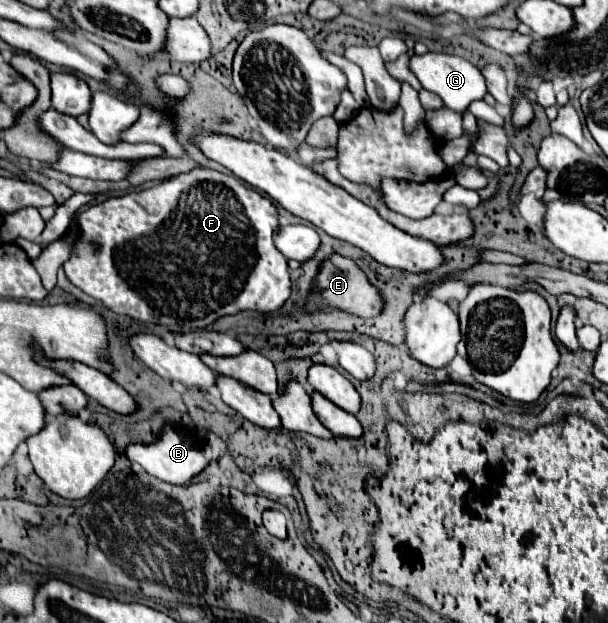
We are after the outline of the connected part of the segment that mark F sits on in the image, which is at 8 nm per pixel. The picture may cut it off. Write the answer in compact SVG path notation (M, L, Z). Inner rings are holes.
M198 166L190 172L170 176L154 188L108 198L80 212L78 224L84 244L64 262L64 270L74 286L100 300L112 312L172 330L200 330L216 318L240 310L278 314L290 296L290 276L284 254L272 242L272 234L278 228L276 216L274 202L240 178ZM90 242L98 242L100 252L94 254Z

